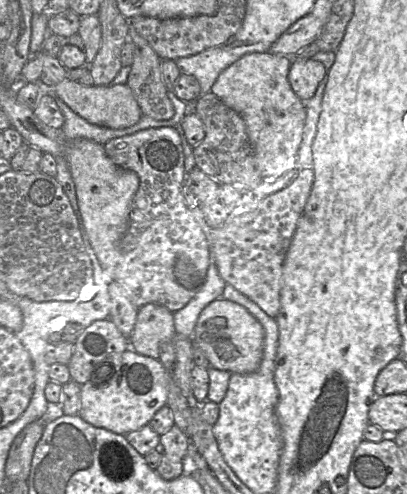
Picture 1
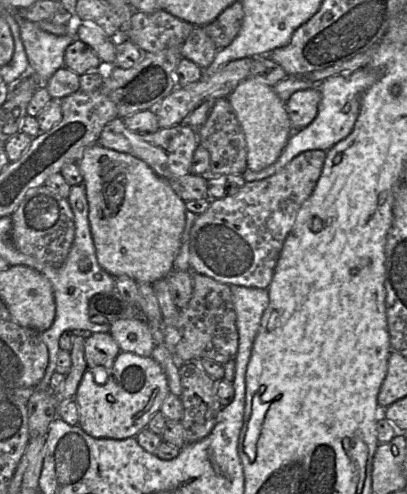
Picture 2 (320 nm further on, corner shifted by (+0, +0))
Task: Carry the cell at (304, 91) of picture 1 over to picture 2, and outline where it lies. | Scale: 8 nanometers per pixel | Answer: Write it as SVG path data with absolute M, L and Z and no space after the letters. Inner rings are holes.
M309 88L296 91L286 103L286 109L295 130L308 126L317 116L321 93L319 89Z

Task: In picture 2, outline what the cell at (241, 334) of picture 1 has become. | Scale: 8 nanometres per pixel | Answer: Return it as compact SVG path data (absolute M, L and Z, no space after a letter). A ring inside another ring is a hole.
M121 351L109 369L105 383L96 383L91 370L84 372L74 396L78 406L78 425L94 438L135 437L147 427L169 392L166 374L151 356Z

